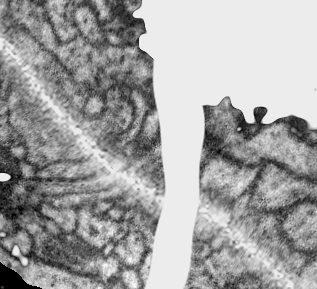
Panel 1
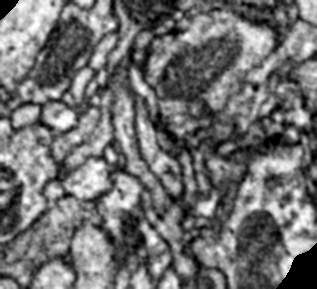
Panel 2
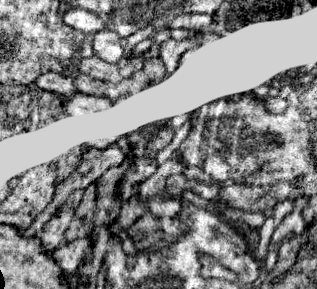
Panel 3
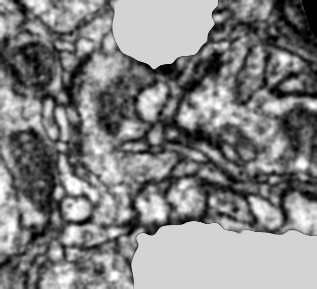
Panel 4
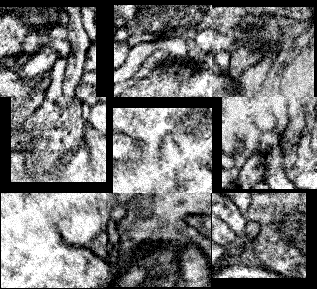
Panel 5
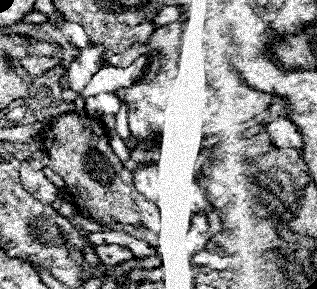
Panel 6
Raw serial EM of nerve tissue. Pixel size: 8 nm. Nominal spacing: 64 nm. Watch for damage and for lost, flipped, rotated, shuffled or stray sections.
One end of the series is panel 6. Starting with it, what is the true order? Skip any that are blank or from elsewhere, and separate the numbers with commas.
6, 5, 4, 3, 2, 1

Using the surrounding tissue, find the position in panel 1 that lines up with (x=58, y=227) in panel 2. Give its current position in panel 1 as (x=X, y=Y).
(x=258, y=230)

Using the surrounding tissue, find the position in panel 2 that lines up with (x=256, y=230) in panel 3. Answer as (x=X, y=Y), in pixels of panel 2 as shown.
(x=270, y=122)

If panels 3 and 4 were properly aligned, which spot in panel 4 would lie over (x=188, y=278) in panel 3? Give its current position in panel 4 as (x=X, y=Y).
(x=274, y=98)

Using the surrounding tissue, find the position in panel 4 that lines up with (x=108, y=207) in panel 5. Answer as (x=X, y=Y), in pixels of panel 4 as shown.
(x=236, y=183)

